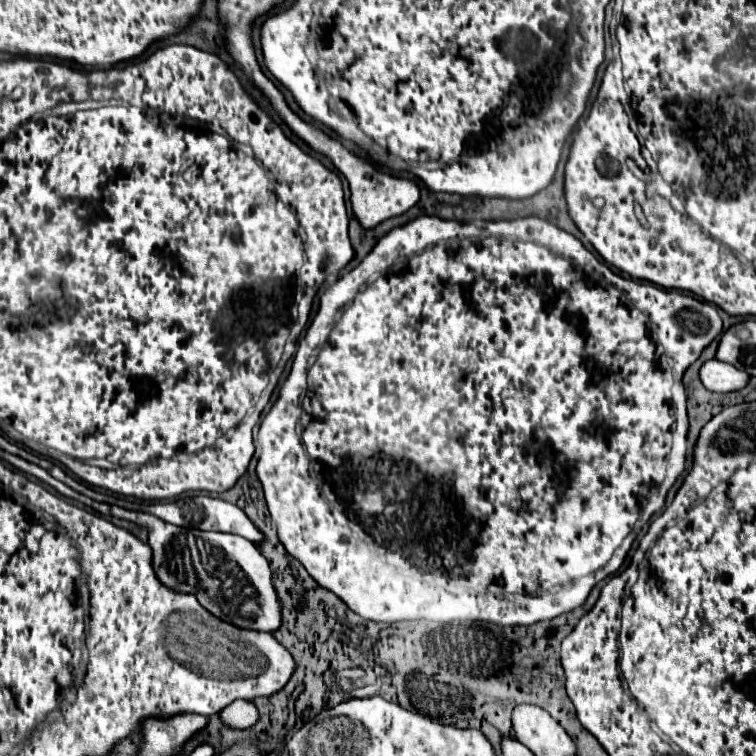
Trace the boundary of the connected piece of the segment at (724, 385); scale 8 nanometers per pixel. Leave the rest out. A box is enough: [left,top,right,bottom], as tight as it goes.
[700,360,748,392]

